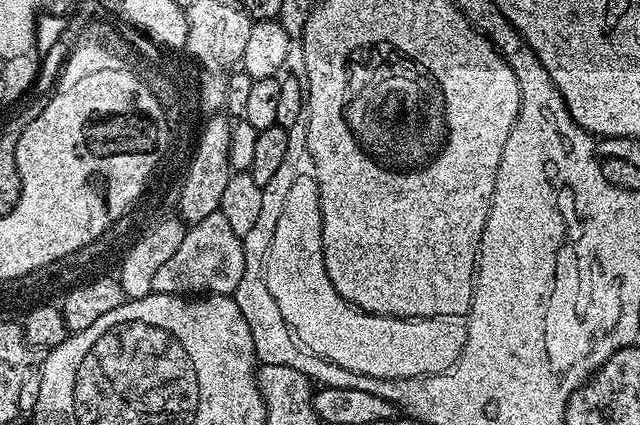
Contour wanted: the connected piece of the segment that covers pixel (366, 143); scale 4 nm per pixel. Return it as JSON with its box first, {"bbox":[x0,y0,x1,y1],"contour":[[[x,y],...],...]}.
{"bbox":[340,39,456,177],"contour":[[[388,39],[382,47],[355,47],[349,57],[346,92],[340,106],[341,121],[345,124],[346,132],[349,132],[357,153],[384,173],[392,174],[393,177],[426,173],[440,157],[445,156],[445,150],[454,144],[456,123],[453,120],[445,121],[445,117],[452,117],[452,113],[449,111],[449,96],[446,96],[440,78],[436,78],[424,62],[417,61],[414,54],[394,45]]]}

